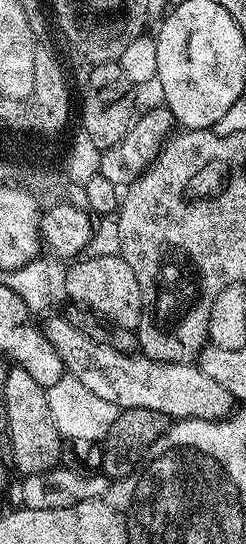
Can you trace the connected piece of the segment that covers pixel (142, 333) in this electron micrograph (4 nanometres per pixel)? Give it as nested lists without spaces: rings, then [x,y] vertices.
[[[120,256],[120,260],[125,267],[132,272],[133,280],[137,285],[138,299],[141,308],[139,308],[139,325],[137,327],[138,348],[151,360],[159,360],[164,363],[190,363],[194,362],[201,354],[201,350],[208,342],[211,307],[215,299],[219,297],[222,289],[209,289],[209,285],[199,283],[197,291],[187,299],[187,303],[181,307],[181,311],[169,309],[165,317],[155,309],[153,317],[147,318],[147,306],[144,304],[144,295],[141,290],[141,282],[138,282],[137,271],[131,267],[127,258]]]

